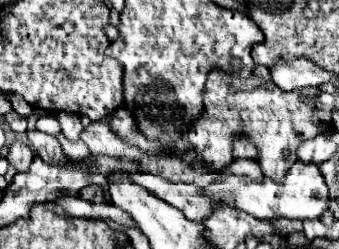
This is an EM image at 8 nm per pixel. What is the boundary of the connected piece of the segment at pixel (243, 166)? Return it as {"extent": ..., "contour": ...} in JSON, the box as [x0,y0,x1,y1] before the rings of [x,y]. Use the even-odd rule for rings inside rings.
{"extent":[236,160,262,180],"contour":[[[236,160],[236,174],[246,174],[252,180],[262,178],[262,170],[254,160]]]}

